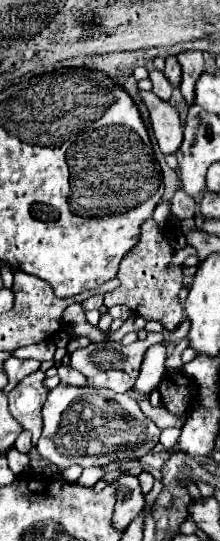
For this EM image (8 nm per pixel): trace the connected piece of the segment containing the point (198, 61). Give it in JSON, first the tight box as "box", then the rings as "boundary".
{"box":[178,51,204,107],"boundary":[[[186,51],[178,55],[180,65],[182,65],[182,83],[180,83],[180,91],[186,99],[186,103],[192,107],[194,105],[194,85],[196,79],[204,73],[204,59],[202,53],[196,51]]]}

